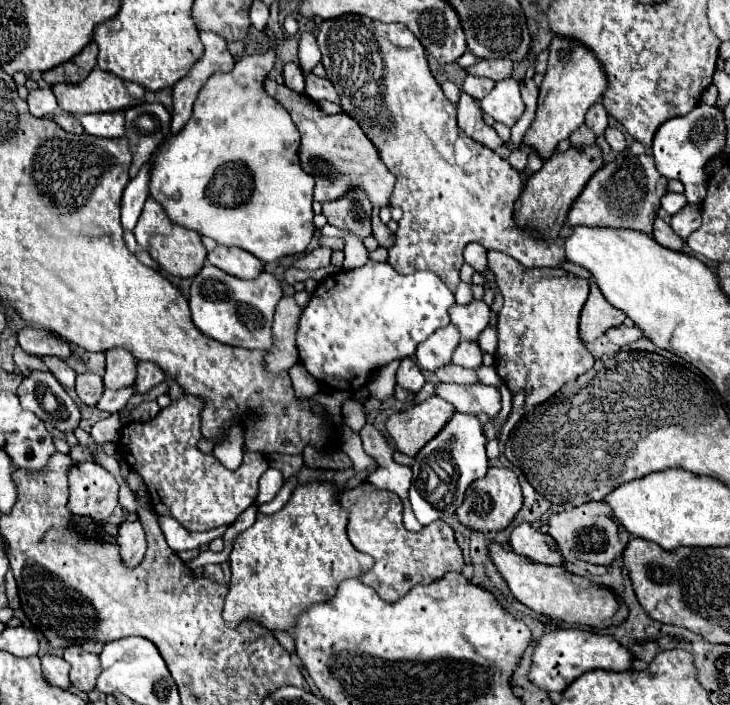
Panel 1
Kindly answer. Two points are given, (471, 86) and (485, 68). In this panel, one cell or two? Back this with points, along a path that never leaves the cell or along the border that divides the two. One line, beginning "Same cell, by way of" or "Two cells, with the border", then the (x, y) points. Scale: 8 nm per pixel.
Two cells, with the border (467, 75), (477, 76), (478, 78), (489, 78), (494, 80), (495, 83)

